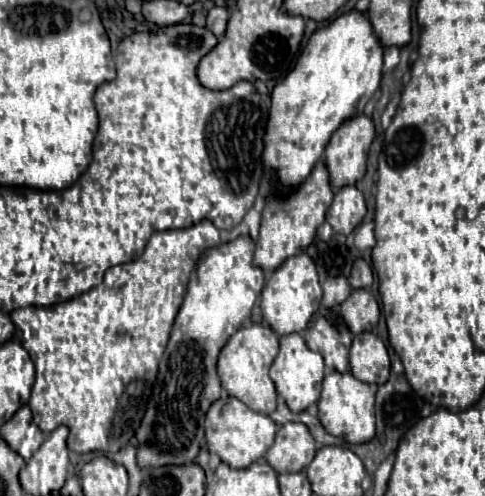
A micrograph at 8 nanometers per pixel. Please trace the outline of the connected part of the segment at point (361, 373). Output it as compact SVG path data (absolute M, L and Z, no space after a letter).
M361 333L353 337L349 355L351 371L365 383L385 383L389 379L389 353L385 343L373 333Z

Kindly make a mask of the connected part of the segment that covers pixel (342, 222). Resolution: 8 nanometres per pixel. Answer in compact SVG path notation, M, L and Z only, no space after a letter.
M341 187L335 197L331 207L327 209L327 223L343 235L349 235L365 217L367 207L363 193L357 187Z

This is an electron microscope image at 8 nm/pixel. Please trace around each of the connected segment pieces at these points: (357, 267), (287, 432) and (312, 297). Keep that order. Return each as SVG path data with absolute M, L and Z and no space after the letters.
M357 259L353 263L353 271L349 275L349 283L353 289L361 289L361 287L371 287L373 283L373 271L371 265L365 263L363 259Z
M285 423L279 427L275 443L265 459L277 473L303 471L315 457L317 443L303 423Z
M305 253L289 257L279 269L275 269L261 291L263 319L279 337L303 331L311 321L313 313L319 309L319 303L321 303L321 285L317 279L315 263Z

